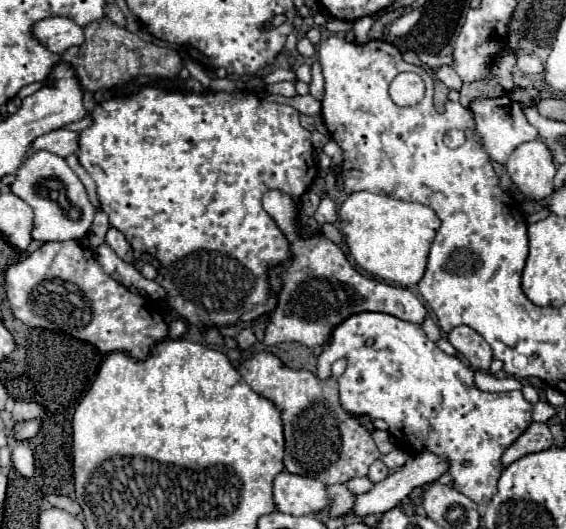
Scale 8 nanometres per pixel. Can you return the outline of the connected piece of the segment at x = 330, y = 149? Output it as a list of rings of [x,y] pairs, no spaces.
[[[329,138],[329,140],[325,142],[323,152],[325,152],[327,156],[331,156],[331,158],[333,158],[333,164],[341,164],[341,148],[337,146],[337,142],[335,142],[333,138]]]

